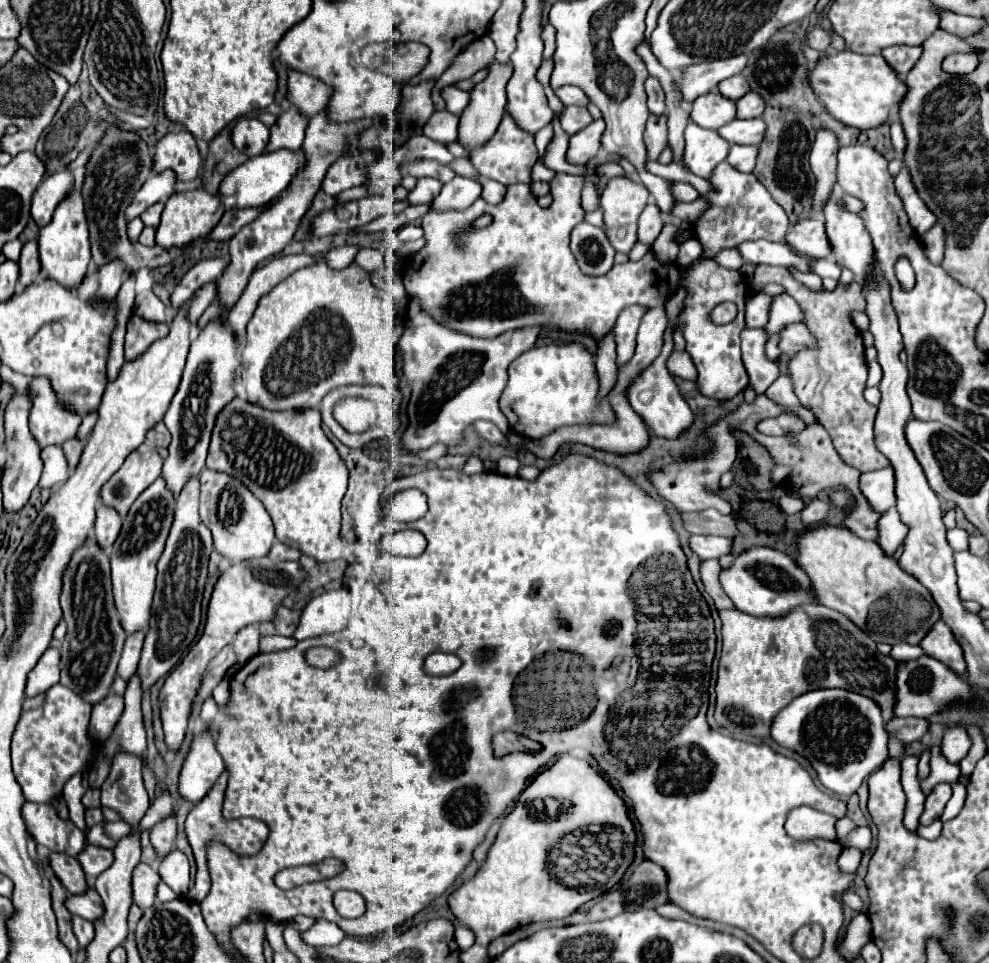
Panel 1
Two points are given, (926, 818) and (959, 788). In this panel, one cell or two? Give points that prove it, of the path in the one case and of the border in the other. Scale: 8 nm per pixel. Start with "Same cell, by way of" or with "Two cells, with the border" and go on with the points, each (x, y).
Two cells, with the border (945, 806), (953, 794), (952, 787), (950, 786)

